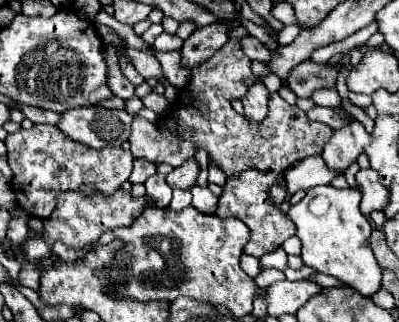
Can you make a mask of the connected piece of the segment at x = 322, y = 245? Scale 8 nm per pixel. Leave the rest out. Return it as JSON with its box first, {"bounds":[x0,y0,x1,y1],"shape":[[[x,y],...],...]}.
{"bounds":[288,184,382,296],"shape":[[[330,184],[326,186],[314,186],[314,188],[308,188],[306,190],[306,196],[294,204],[290,210],[288,210],[288,218],[294,222],[296,226],[296,236],[302,240],[302,260],[304,264],[312,266],[314,270],[322,272],[322,274],[330,274],[342,282],[346,282],[348,286],[356,288],[358,292],[362,292],[362,296],[372,296],[374,292],[380,290],[380,278],[382,278],[382,270],[378,268],[376,264],[376,258],[370,250],[370,234],[372,234],[372,226],[368,222],[366,216],[362,216],[360,212],[360,192],[356,192],[354,188],[334,188]]]}

